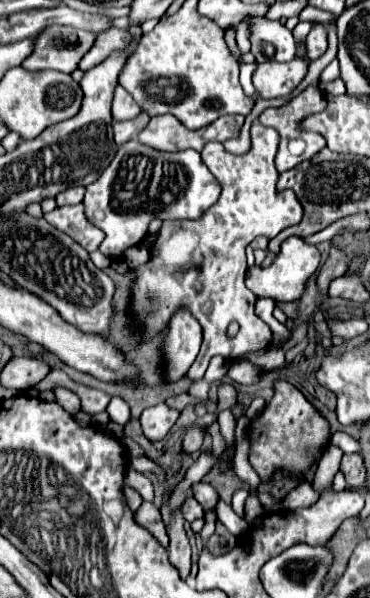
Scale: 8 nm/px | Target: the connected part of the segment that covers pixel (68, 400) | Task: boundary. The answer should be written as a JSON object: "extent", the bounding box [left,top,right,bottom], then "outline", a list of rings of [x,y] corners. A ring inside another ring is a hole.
{"extent":[55,388,81,414],"outline":[[[55,388],[55,398],[59,404],[63,404],[63,408],[69,412],[69,414],[77,414],[81,410],[81,404],[79,404],[79,398],[67,390],[67,388]]]}

